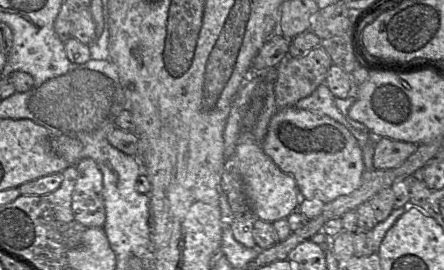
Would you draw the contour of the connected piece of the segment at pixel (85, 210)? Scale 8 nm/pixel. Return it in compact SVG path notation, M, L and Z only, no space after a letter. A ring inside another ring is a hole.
M92 158L77 163L77 180L72 195L72 212L75 219L87 228L103 228L106 220L102 194L103 177Z

